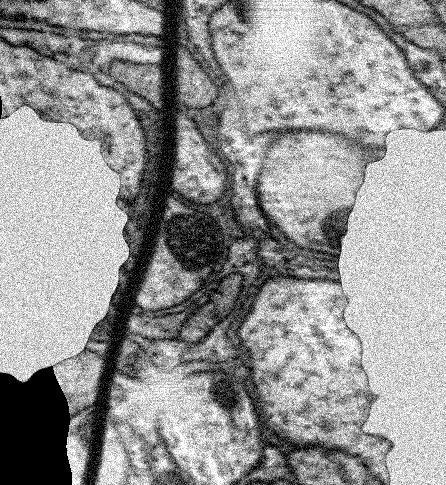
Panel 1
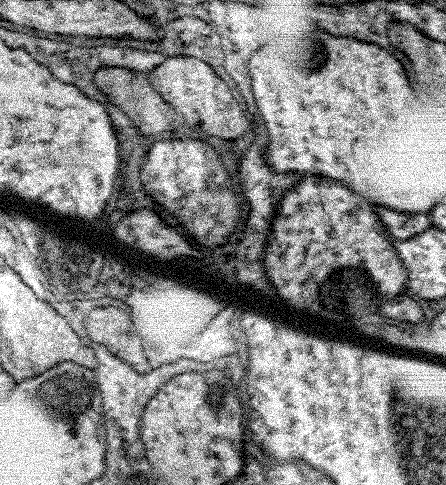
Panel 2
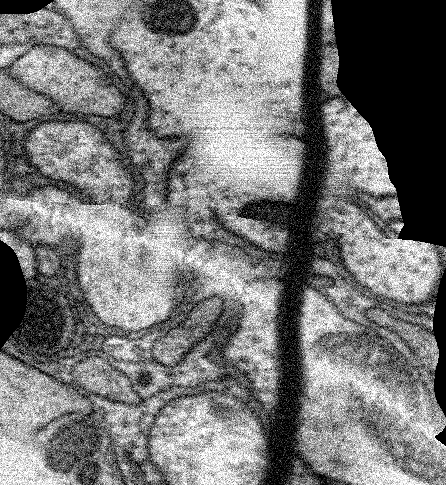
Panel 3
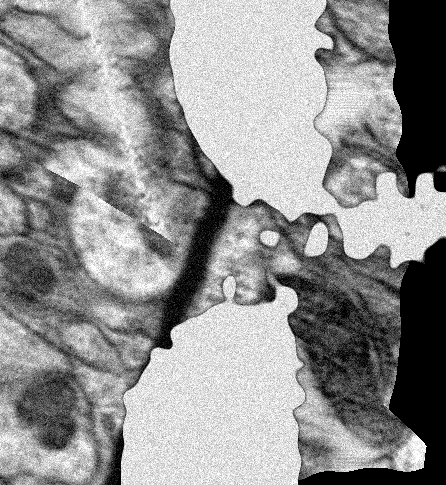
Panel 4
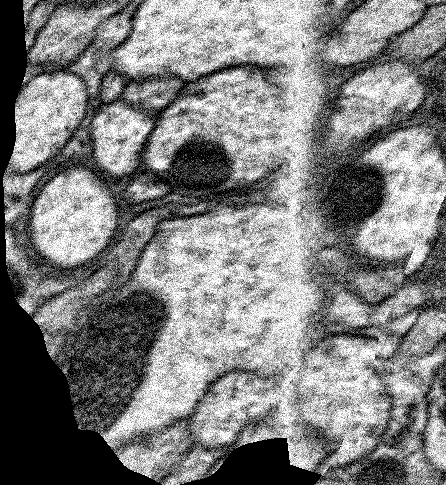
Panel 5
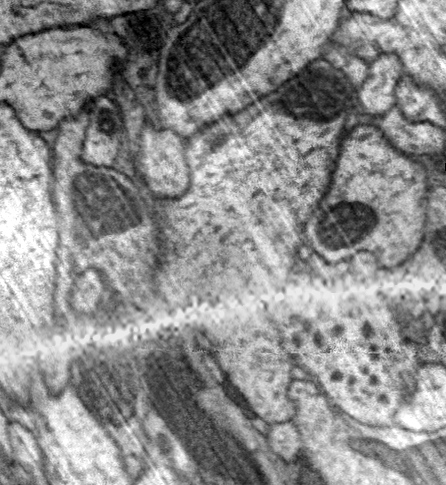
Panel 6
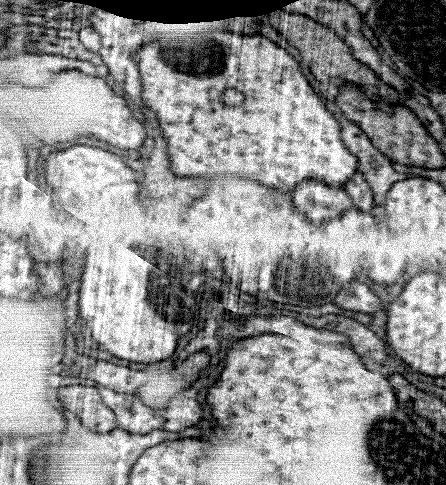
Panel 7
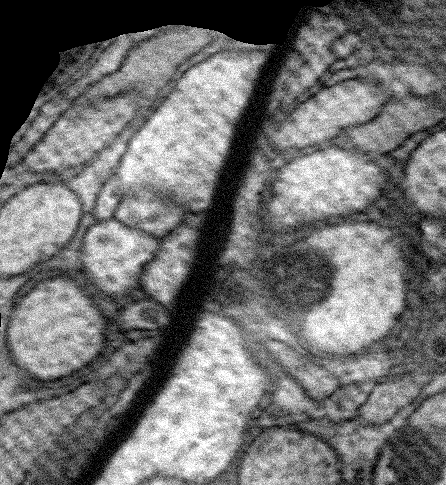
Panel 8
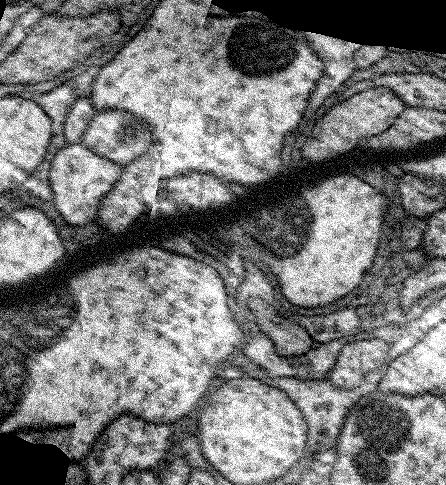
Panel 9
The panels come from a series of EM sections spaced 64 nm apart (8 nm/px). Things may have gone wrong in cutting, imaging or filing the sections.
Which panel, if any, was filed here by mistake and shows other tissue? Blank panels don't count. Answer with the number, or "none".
6

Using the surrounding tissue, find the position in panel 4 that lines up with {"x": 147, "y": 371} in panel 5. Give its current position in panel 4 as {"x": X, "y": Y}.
{"x": 314, "y": 378}

